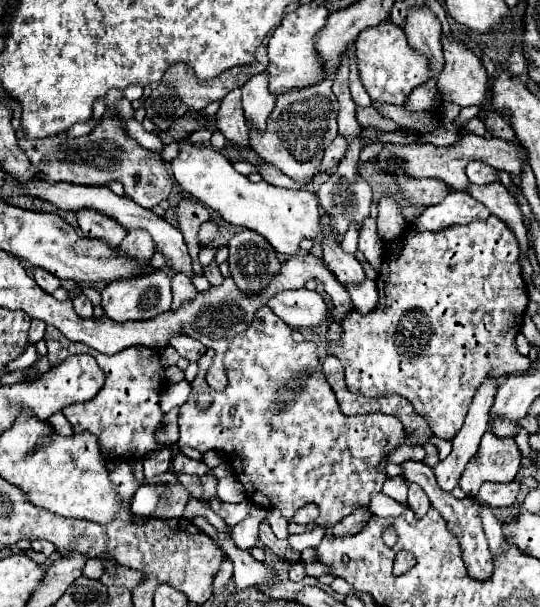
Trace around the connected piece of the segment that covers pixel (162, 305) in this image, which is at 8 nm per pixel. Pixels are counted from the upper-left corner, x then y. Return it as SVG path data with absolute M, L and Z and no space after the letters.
M153 270L153 276L141 276L141 280L125 280L111 282L101 290L101 306L105 316L113 322L129 322L129 320L149 320L171 308L171 278L163 270Z

